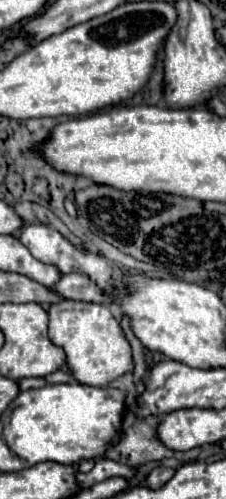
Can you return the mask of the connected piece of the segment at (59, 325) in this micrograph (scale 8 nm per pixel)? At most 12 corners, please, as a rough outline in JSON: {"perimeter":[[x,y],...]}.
{"perimeter":[[49,305],[49,339],[79,383],[133,371],[131,345],[105,305]]}

